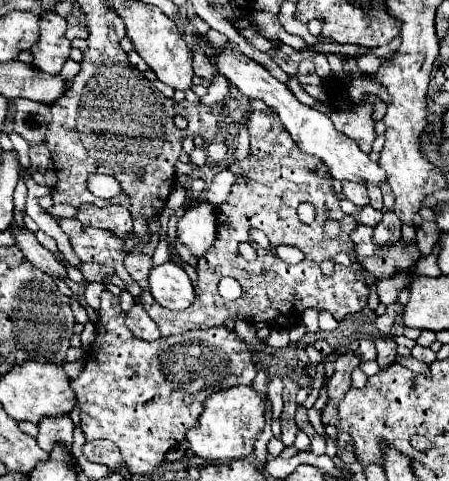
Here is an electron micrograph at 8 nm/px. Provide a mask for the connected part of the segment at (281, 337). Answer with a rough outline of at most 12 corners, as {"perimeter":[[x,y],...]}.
{"perimeter":[[271,329],[263,343],[274,348],[289,343],[286,329]]}

